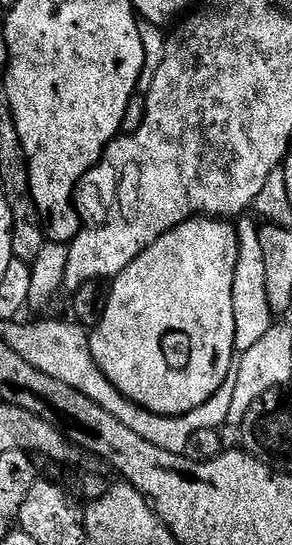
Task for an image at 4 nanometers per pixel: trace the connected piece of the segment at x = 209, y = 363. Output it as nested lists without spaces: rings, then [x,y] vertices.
[[[197,215],[190,221],[183,221],[178,227],[171,229],[166,235],[162,235],[126,271],[122,271],[111,282],[108,291],[108,302],[106,303],[106,315],[91,330],[92,354],[102,367],[106,379],[122,391],[135,405],[141,405],[144,409],[149,409],[151,413],[166,415],[167,417],[177,417],[183,413],[194,411],[222,387],[228,373],[233,372],[234,358],[237,356],[236,344],[234,343],[234,271],[238,267],[238,235],[235,224],[224,219],[217,219],[207,215]]]

